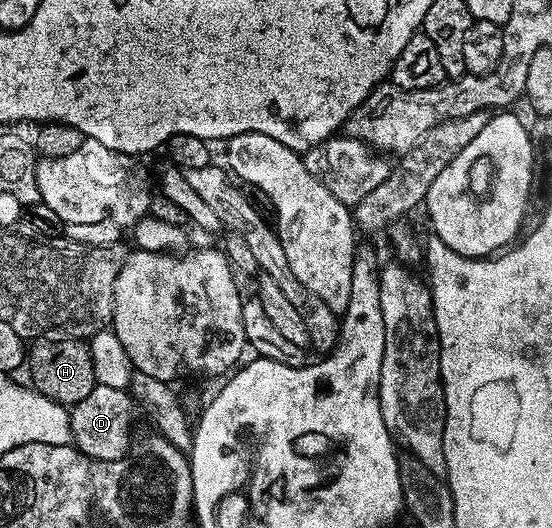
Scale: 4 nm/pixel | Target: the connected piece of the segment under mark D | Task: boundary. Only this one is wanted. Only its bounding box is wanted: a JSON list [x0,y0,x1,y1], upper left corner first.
[70,385,137,461]

